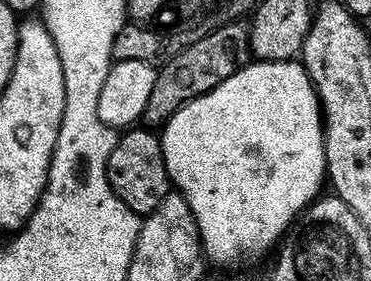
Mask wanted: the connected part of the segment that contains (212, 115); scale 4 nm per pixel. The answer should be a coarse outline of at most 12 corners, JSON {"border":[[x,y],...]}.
{"border":[[297,59],[260,60],[161,129],[205,259],[285,237],[328,180]]}

